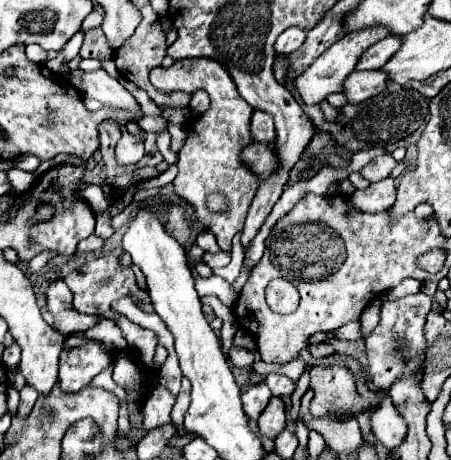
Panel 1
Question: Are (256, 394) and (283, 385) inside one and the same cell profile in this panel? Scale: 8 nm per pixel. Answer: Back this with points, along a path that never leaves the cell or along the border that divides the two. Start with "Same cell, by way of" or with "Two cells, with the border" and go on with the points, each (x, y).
Two cells, with the border (264, 382), (267, 383), (268, 388), (271, 389), (272, 396)

